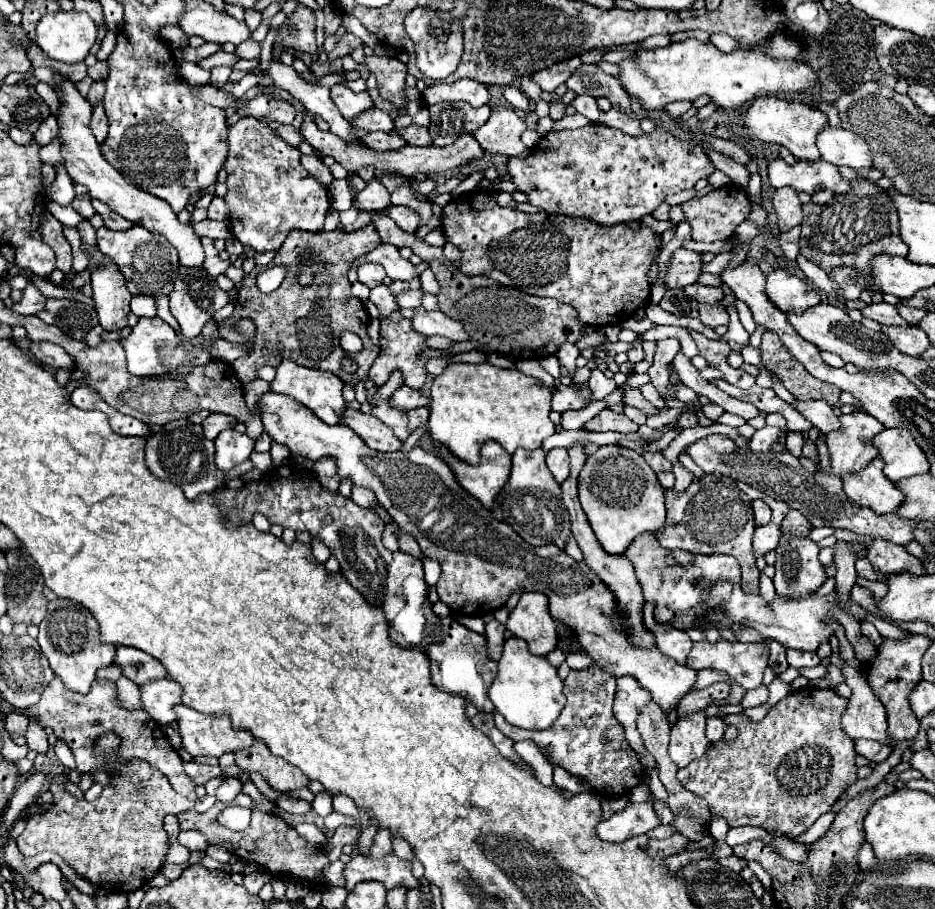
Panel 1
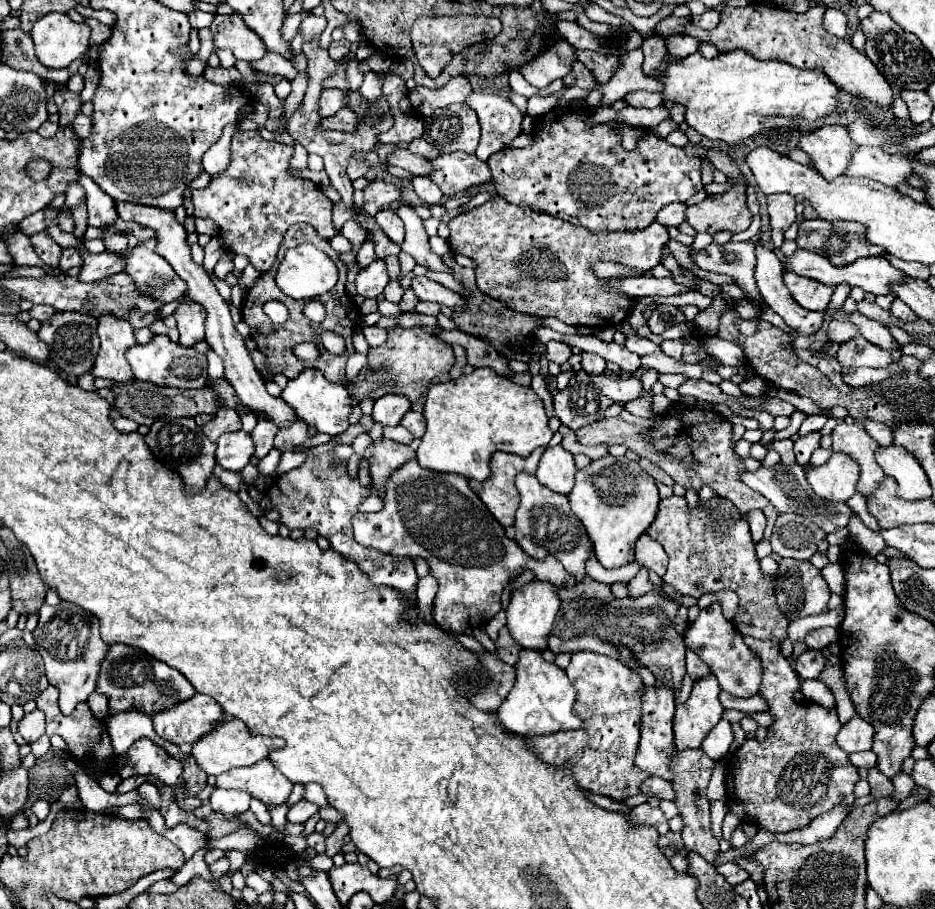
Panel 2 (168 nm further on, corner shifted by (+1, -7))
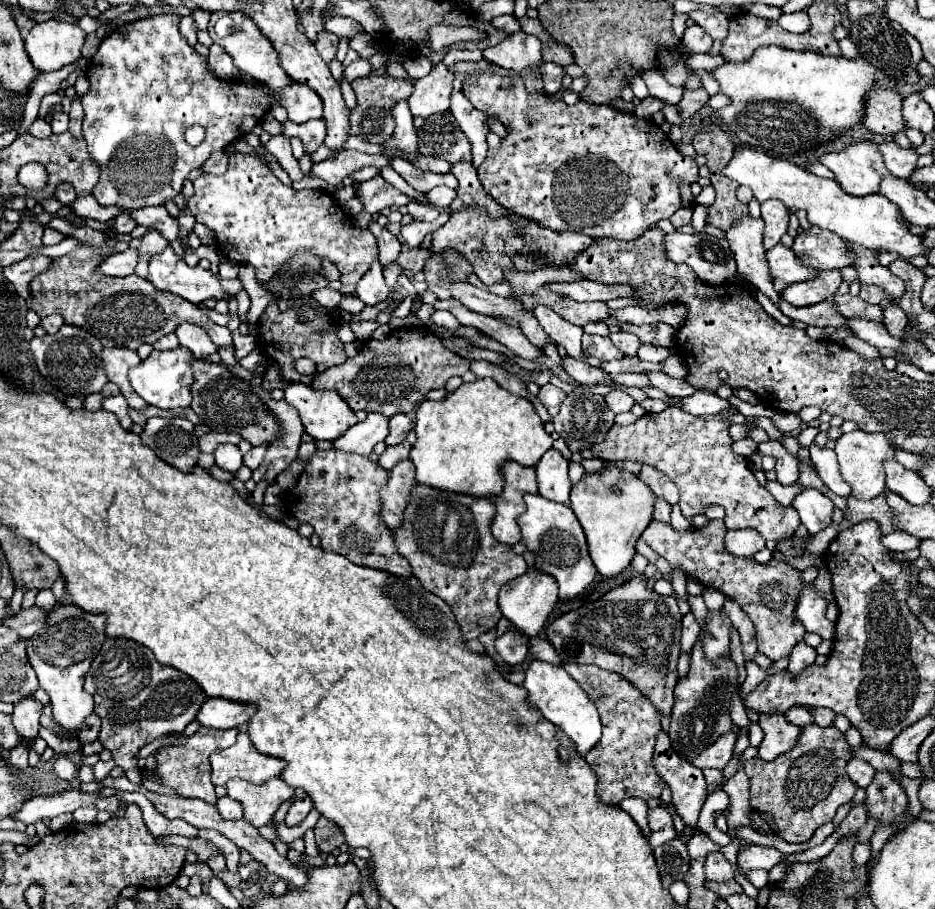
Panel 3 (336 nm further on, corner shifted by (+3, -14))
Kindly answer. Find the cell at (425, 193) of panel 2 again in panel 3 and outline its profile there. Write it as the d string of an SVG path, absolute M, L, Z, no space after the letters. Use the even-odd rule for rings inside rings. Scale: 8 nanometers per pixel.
M437 186L437 188L433 188L433 190L427 192L427 200L429 200L429 204L435 206L437 210L445 210L445 208L449 208L449 204L453 202L453 198L455 198L455 190L445 188L445 186Z

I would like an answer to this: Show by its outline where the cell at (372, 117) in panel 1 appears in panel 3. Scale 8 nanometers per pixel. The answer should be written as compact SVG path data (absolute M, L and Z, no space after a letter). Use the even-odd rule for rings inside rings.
M309 120L305 124L291 124L287 126L287 130L283 130L287 136L299 136L303 140L305 152L313 154L313 150L317 150L323 142L325 142L325 132L327 132L327 124L325 120Z

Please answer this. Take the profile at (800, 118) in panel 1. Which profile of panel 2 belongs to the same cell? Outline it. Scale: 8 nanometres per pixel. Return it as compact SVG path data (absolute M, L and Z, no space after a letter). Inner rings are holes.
M825 125L825 127L821 127L821 129L809 133L809 135L803 135L803 137L799 139L799 149L803 149L803 151L811 157L813 167L815 167L827 181L833 181L835 177L845 175L847 165L849 165L849 161L851 161L855 149L857 149L857 143L849 137L849 133L847 133L845 127L841 127L841 125Z

